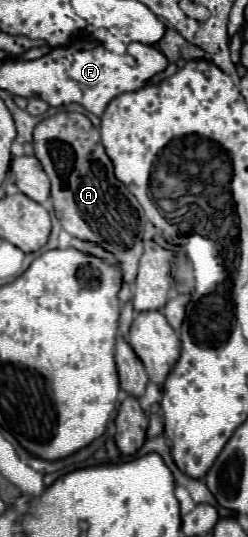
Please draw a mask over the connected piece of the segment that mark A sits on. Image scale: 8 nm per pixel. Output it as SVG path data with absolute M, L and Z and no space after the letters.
M57 112L55 116L49 116L35 126L33 150L35 150L35 158L41 162L43 170L51 180L51 200L53 200L55 216L61 222L63 230L75 238L93 242L103 250L111 252L119 262L119 270L123 272L123 282L133 284L137 276L137 262L143 254L143 238L141 232L137 230L143 230L147 218L143 214L141 204L135 200L129 188L119 184L119 180L113 176L113 164L105 154L105 148L99 138L99 130L83 114Z

